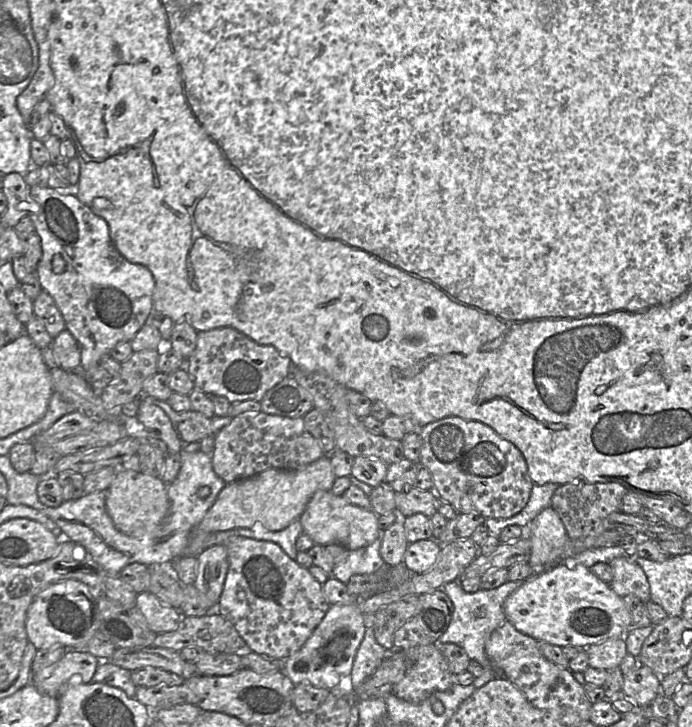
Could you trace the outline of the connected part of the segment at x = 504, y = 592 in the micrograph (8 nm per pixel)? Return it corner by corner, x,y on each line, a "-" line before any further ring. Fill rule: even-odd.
458,580
449,582
440,588
450,597
454,610
451,622
439,638
439,643
455,643
461,646
467,652
470,660
479,662
485,668
484,673
476,677
472,683
477,689
497,677
497,672
485,653
485,644
490,634
506,621
504,603
522,583
523,581
508,581
497,588
481,589
475,593
465,592

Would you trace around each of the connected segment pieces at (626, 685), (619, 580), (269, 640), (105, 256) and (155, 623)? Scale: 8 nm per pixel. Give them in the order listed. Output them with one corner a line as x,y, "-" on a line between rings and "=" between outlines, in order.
639,664
623,677
623,692
639,708
649,705
661,693
661,677
648,666
=
618,557
609,563
613,570
613,579
609,584
621,598
626,595
638,597
644,604
651,600
647,576
633,557
=
237,536
229,538
225,546
228,572
216,606
217,612
234,625
249,650
286,660
302,648
331,606
322,584
274,542
=
32,186
29,193
29,217
39,235
42,256
36,268
36,276
44,291
54,299
65,321
66,329
80,346
80,371
87,372
118,344
130,342
142,326
150,321
153,309
155,281
150,270
129,262
116,248
107,222
94,214
74,193
54,190
50,187
=
150,591
137,594
136,607
157,634
174,631
184,617
180,610
165,605

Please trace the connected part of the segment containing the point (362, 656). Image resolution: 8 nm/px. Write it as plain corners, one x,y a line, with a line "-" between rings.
366,629
351,671
354,689
360,686
385,659
392,655
392,651
389,650
391,649
384,648
376,641
373,629

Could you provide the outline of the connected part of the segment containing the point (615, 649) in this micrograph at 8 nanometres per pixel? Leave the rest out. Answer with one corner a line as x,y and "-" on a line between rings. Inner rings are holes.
624,637
609,638
603,642
593,644
586,649
589,666
604,670
619,667
628,653

